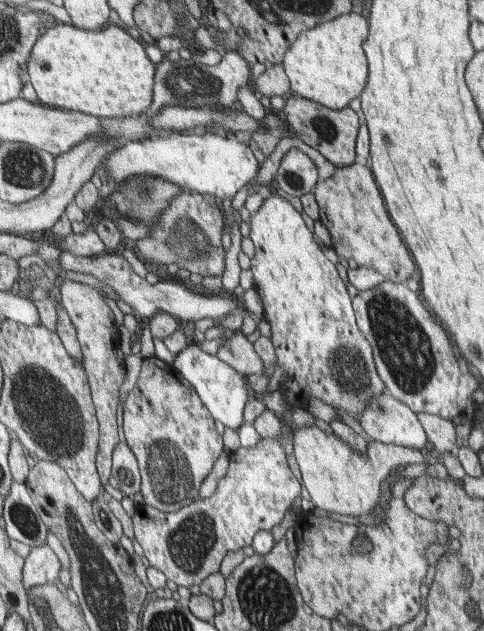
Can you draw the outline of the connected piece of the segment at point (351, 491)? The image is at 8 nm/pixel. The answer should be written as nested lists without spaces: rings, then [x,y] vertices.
[[[315,423],[296,428],[292,435],[294,457],[302,472],[302,485],[310,494],[316,510],[361,517],[372,512],[380,499],[380,481],[400,467],[422,463],[428,451],[379,441],[367,444],[365,454],[355,452],[328,427]]]

